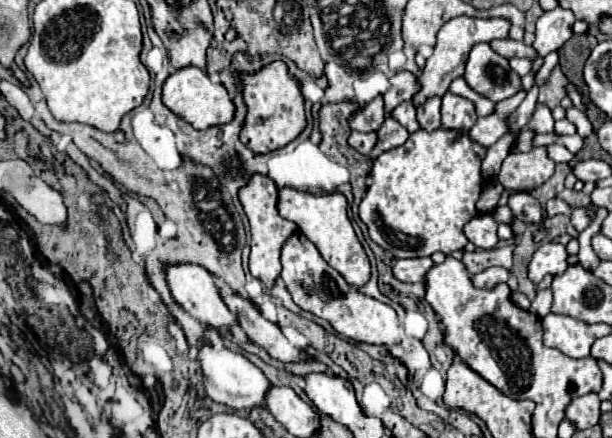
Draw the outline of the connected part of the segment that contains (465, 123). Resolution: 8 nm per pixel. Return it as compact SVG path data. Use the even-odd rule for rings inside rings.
M446 93L442 97L442 127L444 129L466 129L470 131L476 123L476 107L470 99Z

